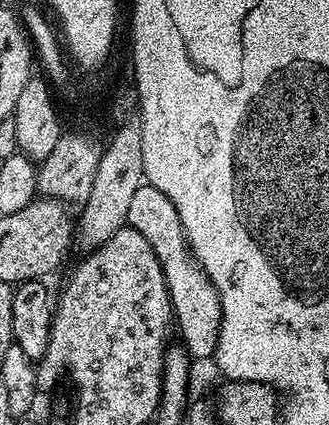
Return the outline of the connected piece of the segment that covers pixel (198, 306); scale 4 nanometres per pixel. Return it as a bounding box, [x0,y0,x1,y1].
[126,185,222,360]

